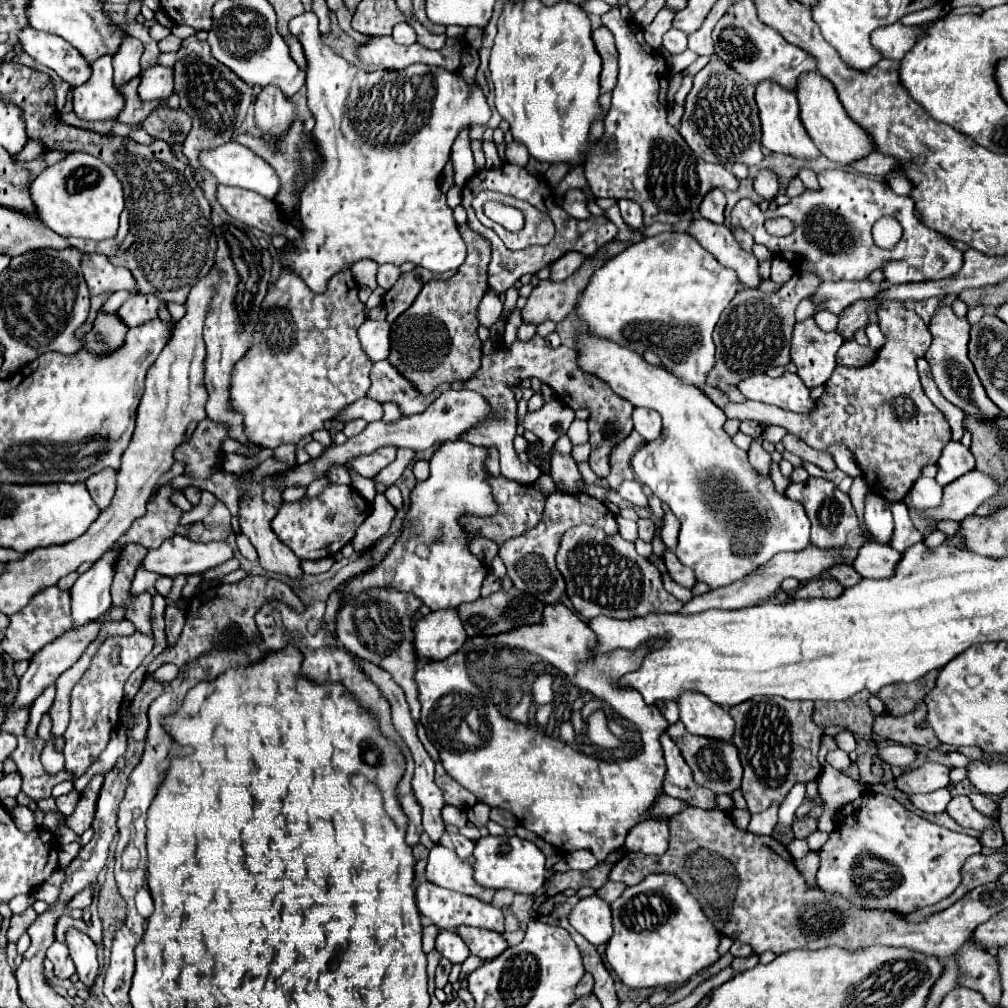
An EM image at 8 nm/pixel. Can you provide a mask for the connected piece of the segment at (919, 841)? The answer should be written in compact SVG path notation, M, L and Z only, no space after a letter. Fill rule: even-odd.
M864 794L858 800L844 804L838 812L838 826L830 834L830 840L820 850L820 870L816 882L822 890L842 894L856 904L868 908L886 908L910 914L918 908L932 906L948 898L962 882L962 866L968 856L982 850L980 842L972 836L942 828L920 814L906 810L898 800L886 794Z

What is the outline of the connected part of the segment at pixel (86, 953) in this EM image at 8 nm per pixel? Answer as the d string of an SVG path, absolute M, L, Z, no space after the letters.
M70 930L66 934L66 944L70 948L70 956L76 964L76 972L80 976L80 982L86 986L88 992L94 990L94 978L98 974L98 958L96 958L96 946L94 942L78 932L78 930Z

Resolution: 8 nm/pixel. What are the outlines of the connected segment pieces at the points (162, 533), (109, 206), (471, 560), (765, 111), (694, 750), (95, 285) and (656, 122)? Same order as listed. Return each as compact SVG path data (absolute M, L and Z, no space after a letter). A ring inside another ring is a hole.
M162 486L158 494L148 502L146 514L138 518L110 550L118 550L126 544L142 544L146 548L158 548L164 540L172 538L174 530L178 528L178 520L182 516L182 510L172 506L168 500L172 492L174 492L172 486Z
M72 152L62 162L48 166L34 178L30 192L42 224L60 236L76 236L98 242L114 238L118 232L118 218L124 210L122 184L114 170L90 154Z
M444 442L438 446L430 460L430 478L416 484L412 490L412 504L404 520L402 536L378 566L348 580L346 588L352 596L362 594L370 586L392 586L394 590L418 596L430 610L456 608L480 598L480 586L488 568L470 554L468 542L474 534L466 534L466 530L458 524L458 518L464 514L496 514L498 506L486 482L486 452L488 450L482 446L460 442ZM420 544L424 544L424 552L416 552Z
M762 82L756 86L756 102L760 108L760 120L762 120L762 146L778 152L778 154L788 154L794 158L804 158L804 160L814 160L820 156L820 150L814 146L810 140L808 132L804 130L804 124L800 120L800 108L796 94L790 90L784 90L776 86L774 82Z
M676 722L672 726L668 726L670 738L674 740L674 744L680 748L684 760L688 762L688 766L694 772L694 780L704 786L714 790L716 794L732 794L738 786L740 786L740 778L742 778L742 766L738 760L738 750L734 748L734 744L730 742L720 742L720 740L710 740L710 738L702 738L702 736L694 736L690 734L682 722Z
M86 254L82 258L82 270L92 296L96 294L112 294L118 290L138 292L134 276L126 268L116 268L102 254Z
M618 8L604 14L602 24L616 38L620 70L618 84L612 90L612 106L604 118L602 142L584 164L586 180L598 198L628 198L638 202L644 210L644 226L654 222L676 224L680 220L692 220L702 198L712 188L736 190L740 182L724 166L710 164L696 156L686 146L680 132L668 124L666 92L670 72L664 56L646 44L642 28L632 20L624 20ZM610 140L614 140L612 150L606 146Z

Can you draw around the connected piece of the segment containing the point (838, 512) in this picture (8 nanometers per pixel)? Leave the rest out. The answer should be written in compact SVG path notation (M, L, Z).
M808 478L806 482L800 482L800 484L790 482L790 486L786 488L786 496L804 504L806 514L812 522L812 534L810 534L812 544L820 548L842 546L842 554L846 554L846 562L852 564L864 538L860 536L860 522L852 508L850 496L838 490L830 480L824 480L824 478Z

